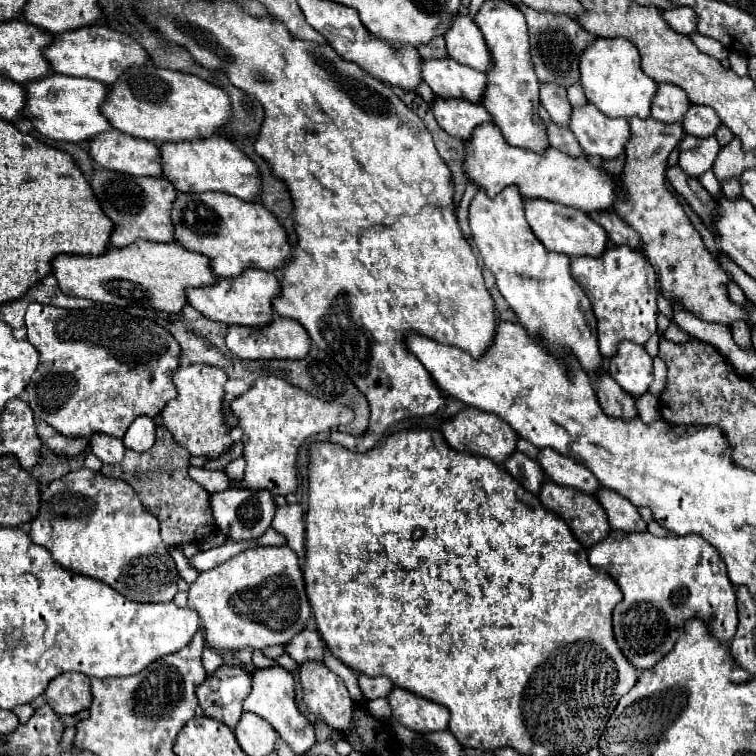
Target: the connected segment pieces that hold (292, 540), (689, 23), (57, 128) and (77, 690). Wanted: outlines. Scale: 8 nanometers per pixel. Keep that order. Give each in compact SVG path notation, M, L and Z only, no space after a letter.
M284 504L277 507L273 529L279 535L285 535L287 545L297 553L300 560L305 557L305 523L303 523L303 507L301 505Z
M675 7L671 11L663 11L663 19L671 25L673 31L681 35L691 35L697 31L697 15L689 7Z
M53 73L49 79L39 79L33 83L27 83L27 107L25 115L33 123L33 127L55 141L65 143L83 143L91 141L99 133L111 131L113 125L109 119L105 119L101 107L107 101L109 89L103 83L97 83L93 79L73 79L59 73Z
M65 673L53 679L45 691L47 703L57 715L75 715L79 711L89 709L91 705L91 689L89 677L81 673Z

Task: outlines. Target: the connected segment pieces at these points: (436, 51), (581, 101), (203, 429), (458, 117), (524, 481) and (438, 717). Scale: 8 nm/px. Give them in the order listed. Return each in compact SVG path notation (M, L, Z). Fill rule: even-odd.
M433 39L431 43L427 43L423 47L417 47L417 49L419 49L419 53L425 61L429 61L429 59L447 59L449 57L447 47L445 47L445 39Z
M573 85L573 87L569 87L569 101L571 101L571 105L573 107L581 107L581 105L585 105L585 93L581 91L581 85Z
M187 365L179 367L173 373L173 385L177 387L177 399L171 399L161 411L161 421L173 435L173 439L185 447L191 455L203 455L209 459L219 457L231 447L231 439L227 437L227 427L223 425L221 401L223 401L223 385L227 381L225 371L211 365Z
M437 97L433 103L433 115L451 137L457 137L461 141L469 141L475 127L493 123L493 117L485 111L483 105L473 105L463 99Z
M515 451L507 461L505 461L505 469L509 475L513 475L513 479L517 479L517 483L521 483L527 491L539 495L541 485L545 483L545 473L541 469L541 465L533 459L529 459L527 455Z
M395 687L389 693L389 705L393 711L393 719L411 731L429 733L449 727L451 715L447 707L417 697L405 689Z

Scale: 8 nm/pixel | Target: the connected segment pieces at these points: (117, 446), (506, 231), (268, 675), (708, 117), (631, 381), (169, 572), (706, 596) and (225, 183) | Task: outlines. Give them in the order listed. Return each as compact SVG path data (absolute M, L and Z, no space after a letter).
M91 435L89 447L103 463L121 463L125 453L123 441L113 439L113 435Z
M509 185L495 197L487 197L485 191L479 189L469 205L469 227L485 267L495 275L497 287L515 311L519 323L529 333L541 335L549 347L557 351L561 351L561 347L569 349L589 377L597 375L603 357L597 349L597 325L591 303L585 291L577 283L573 285L569 271L571 259L547 251L533 235L525 219L523 195L517 187Z
M275 665L267 669L255 669L251 677L253 677L253 689L249 697L243 701L243 709L269 721L273 729L279 733L279 737L293 749L295 755L303 755L305 751L309 751L309 747L313 747L315 743L315 733L313 733L313 725L297 711L295 695L293 695L293 675L283 667Z
M691 105L691 109L687 111L687 115L683 119L685 133L695 135L695 137L715 135L719 125L721 125L721 121L719 121L717 113L709 107L703 107L703 105Z
M631 341L619 343L617 355L609 359L607 371L633 397L641 397L653 383L653 359L641 345Z
M79 469L51 481L41 491L41 507L31 521L29 537L43 545L59 567L99 579L131 601L171 601L177 593L177 567L159 537L159 521L121 479Z
M617 533L595 543L589 549L589 565L595 569L607 571L623 593L623 601L613 609L613 633L619 649L627 657L627 661L637 669L655 667L675 645L679 639L685 621L701 619L709 627L711 635L719 643L731 643L737 631L737 607L735 607L735 585L729 581L725 563L719 559L719 553L699 535L667 535L655 537L651 533Z
M213 135L207 139L195 139L193 143L163 143L163 173L183 193L227 193L243 201L255 201L261 193L261 173L255 161L251 161L237 145L229 143L225 135Z

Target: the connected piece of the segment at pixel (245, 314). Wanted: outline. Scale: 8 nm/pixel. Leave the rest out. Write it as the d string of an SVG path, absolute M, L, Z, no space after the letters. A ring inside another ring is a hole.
M245 271L237 279L219 279L215 285L189 289L189 305L213 321L261 329L273 321L273 299L281 295L281 283L267 271Z

